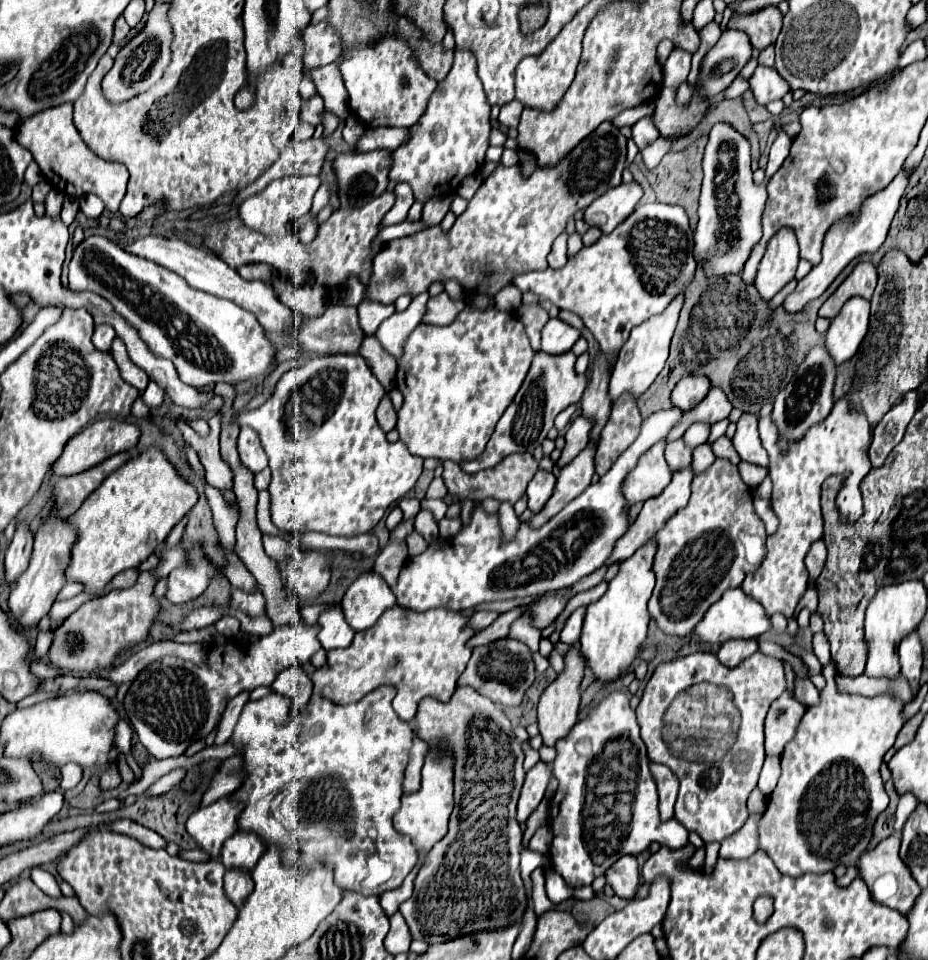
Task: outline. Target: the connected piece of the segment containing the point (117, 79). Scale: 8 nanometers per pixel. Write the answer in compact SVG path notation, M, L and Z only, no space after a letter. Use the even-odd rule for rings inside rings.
M155 4L145 28L127 46L119 50L113 68L103 78L103 94L109 102L131 100L141 92L141 80L143 80L143 92L145 92L161 78L165 66L169 64L169 42L171 42L167 10L169 10L169 4Z

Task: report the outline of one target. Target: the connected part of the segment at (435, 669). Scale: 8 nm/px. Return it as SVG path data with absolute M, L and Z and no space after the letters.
M393 606L381 614L375 626L369 630L357 632L355 640L349 648L343 650L329 650L327 652L327 664L319 670L313 672L313 692L321 698L327 698L335 704L349 704L361 700L365 694L377 690L379 686L395 686L397 694L393 698L393 710L397 716L405 722L413 720L417 714L417 706L425 696L433 696L441 702L449 702L457 688L457 680L463 674L469 658L471 658L471 648L467 648L467 640L473 638L477 630L469 626L469 618L453 612L449 608L433 608L427 612L415 612L409 608Z

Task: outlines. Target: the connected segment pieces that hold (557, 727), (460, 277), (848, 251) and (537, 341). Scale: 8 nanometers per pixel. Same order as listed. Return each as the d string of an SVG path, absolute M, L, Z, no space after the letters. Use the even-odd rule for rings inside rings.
M575 644L565 654L565 672L559 674L559 678L543 692L543 696L539 700L539 732L543 736L545 746L555 746L557 740L567 738L569 730L575 726L577 710L579 710L579 702L581 702L579 684L583 680L583 670L585 670L585 662L579 654L579 644Z
M603 122L569 156L565 156L565 160L561 160L557 168L535 168L529 178L523 178L519 166L505 168L499 164L497 170L481 184L467 210L455 220L449 234L443 234L439 226L431 226L413 236L385 244L373 260L373 290L369 290L369 294L365 296L369 300L393 304L403 294L417 296L427 292L429 284L447 282L451 278L455 278L469 292L495 296L503 286L511 284L513 276L531 270L545 270L551 244L565 230L567 220L577 210L587 208L607 188L621 184L621 172L627 166L625 154L627 138L611 122ZM389 270L403 270L403 274L401 278L397 278L397 282L389 282Z
M899 172L897 178L885 188L881 190L881 194L875 194L873 198L867 198L865 200L865 206L861 206L861 214L855 222L837 222L837 226L833 226L833 230L829 230L829 234L825 236L825 242L823 242L823 260L821 264L813 266L811 272L797 284L795 292L791 292L785 300L783 300L783 308L785 312L789 314L797 314L805 308L807 302L819 298L827 288L829 284L839 276L839 272L853 260L857 258L859 254L867 254L867 252L877 252L881 248L881 244L885 242L885 236L887 236L887 230L889 230L889 224L899 208L899 200L907 188L907 182L909 182L909 174L905 172Z
M521 304L517 310L519 320L525 324L525 332L535 352L541 350L541 330L549 320L549 314L539 304Z

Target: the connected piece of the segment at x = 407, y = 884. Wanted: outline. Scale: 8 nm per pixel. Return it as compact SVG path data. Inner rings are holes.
M419 864L413 868L413 874L409 874L409 878L405 878L401 890L391 890L391 892L381 894L379 902L381 902L381 908L383 908L383 912L387 916L393 916L399 910L401 902L405 902L411 896L411 892L413 892L413 878L417 876L417 870L419 870Z

